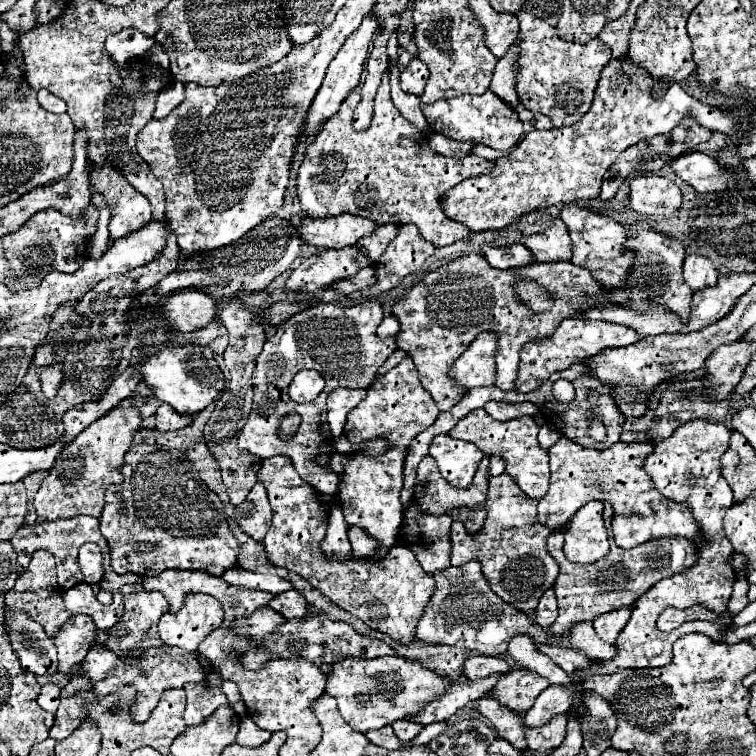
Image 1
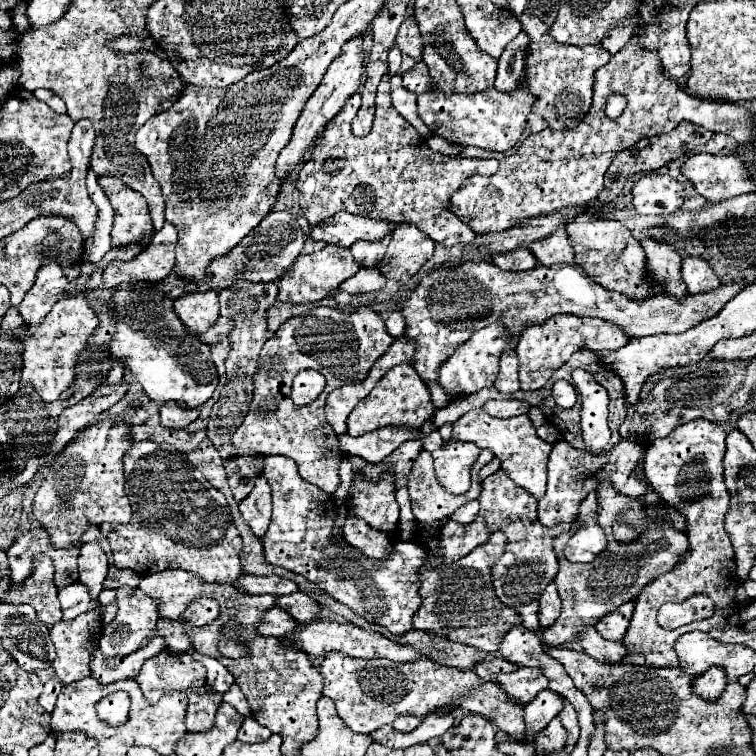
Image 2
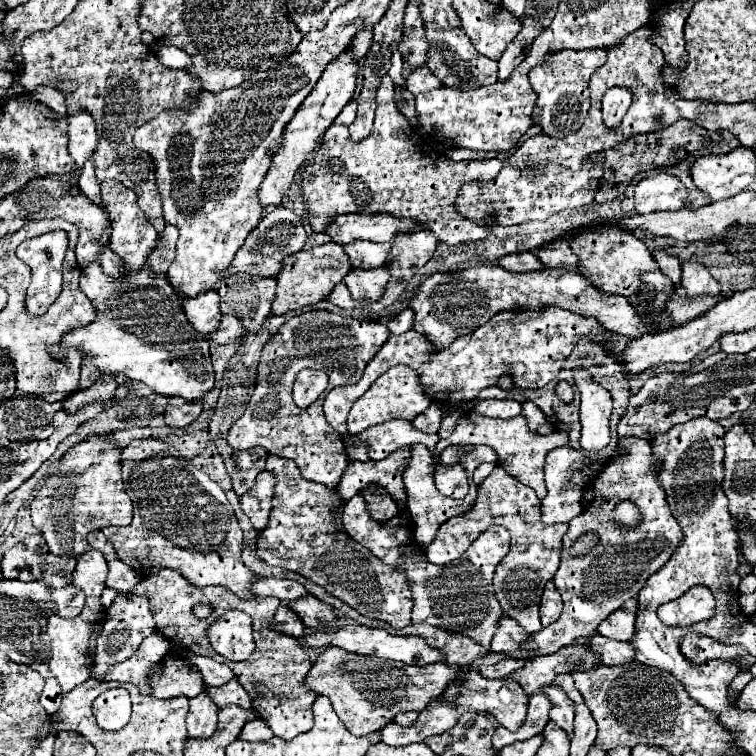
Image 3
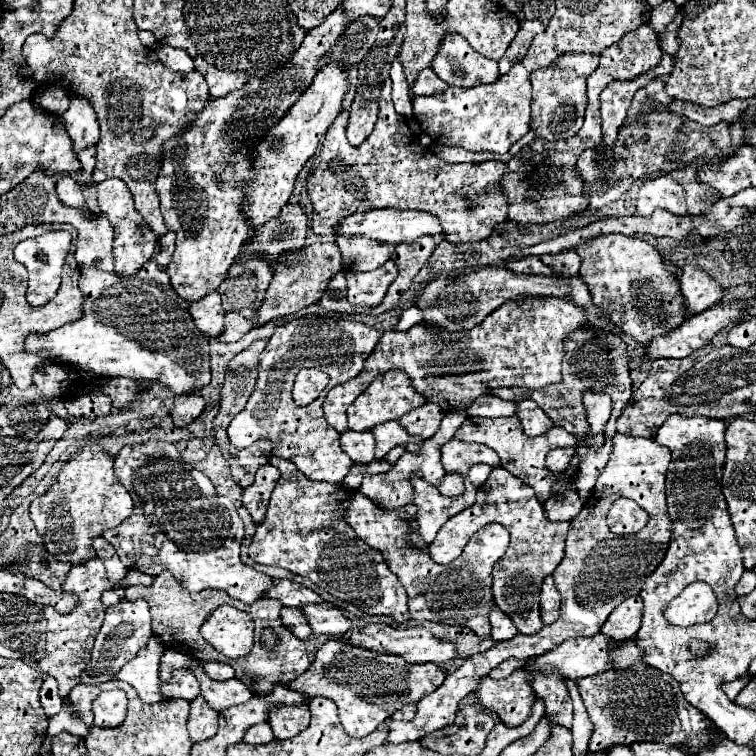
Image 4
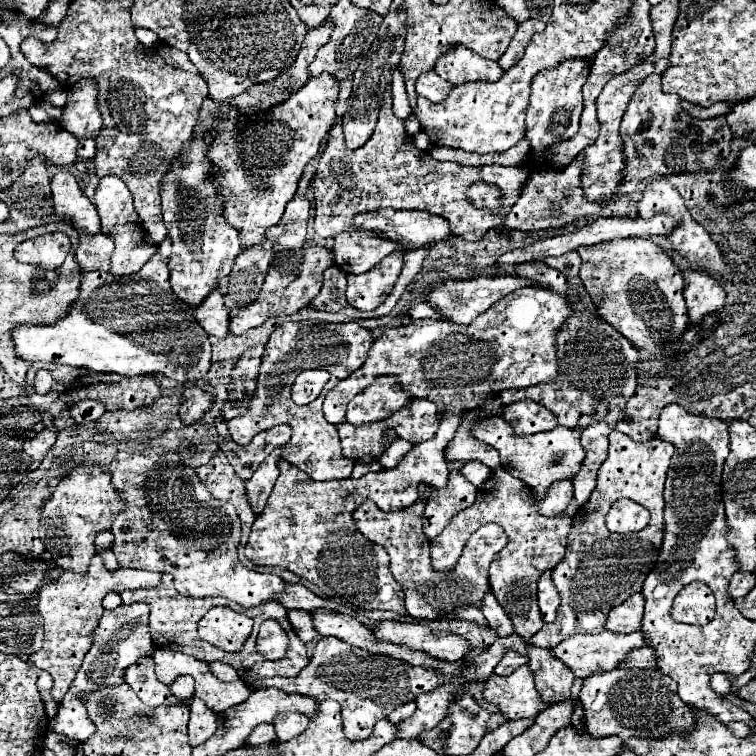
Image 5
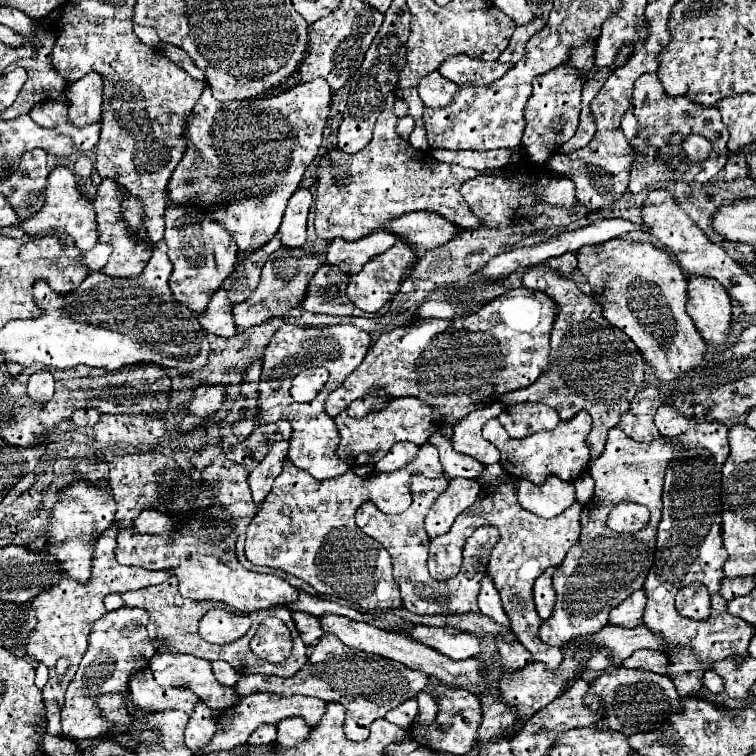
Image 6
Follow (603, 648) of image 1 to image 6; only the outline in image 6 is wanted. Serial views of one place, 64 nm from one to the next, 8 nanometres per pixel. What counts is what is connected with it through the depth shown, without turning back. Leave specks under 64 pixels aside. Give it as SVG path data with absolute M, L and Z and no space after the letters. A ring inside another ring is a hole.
M638 650L630 658L622 662L624 668L636 668L636 670L650 670L658 674L668 674L670 662L664 652L658 650Z

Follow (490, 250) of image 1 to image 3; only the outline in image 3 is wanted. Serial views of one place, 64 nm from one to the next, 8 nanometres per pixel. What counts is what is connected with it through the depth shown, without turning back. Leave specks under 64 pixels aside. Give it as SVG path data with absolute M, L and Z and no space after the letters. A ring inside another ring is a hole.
M518 252L510 254L506 258L498 260L498 266L510 272L530 272L530 270L542 270L542 262L532 254L532 252Z

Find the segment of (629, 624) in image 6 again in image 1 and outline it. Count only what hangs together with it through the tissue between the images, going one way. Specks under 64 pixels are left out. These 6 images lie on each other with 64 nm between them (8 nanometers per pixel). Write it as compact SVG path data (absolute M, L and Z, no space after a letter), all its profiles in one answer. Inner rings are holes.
M620 608L620 610L614 610L610 614L600 614L598 618L594 618L592 624L594 624L598 638L612 644L614 638L622 632L626 622L630 620L630 614L632 614L632 608Z

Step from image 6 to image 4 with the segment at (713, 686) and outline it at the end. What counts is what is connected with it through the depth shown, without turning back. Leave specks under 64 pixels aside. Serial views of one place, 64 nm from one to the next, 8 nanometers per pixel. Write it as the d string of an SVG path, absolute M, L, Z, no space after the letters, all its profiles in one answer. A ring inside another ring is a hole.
M744 674L744 676L740 676L740 678L734 680L734 682L726 682L726 684L722 684L722 688L724 688L726 696L728 696L730 700L734 700L734 698L738 696L738 692L742 690L742 686L746 686L746 682L750 682L750 674Z

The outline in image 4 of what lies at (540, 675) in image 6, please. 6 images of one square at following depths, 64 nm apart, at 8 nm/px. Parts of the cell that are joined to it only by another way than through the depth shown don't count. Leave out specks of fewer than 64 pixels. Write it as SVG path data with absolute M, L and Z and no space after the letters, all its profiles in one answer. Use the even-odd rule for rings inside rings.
M516 670L506 680L482 678L474 690L478 704L494 712L502 724L514 728L520 726L528 716L534 702L534 690L526 680L526 670Z

